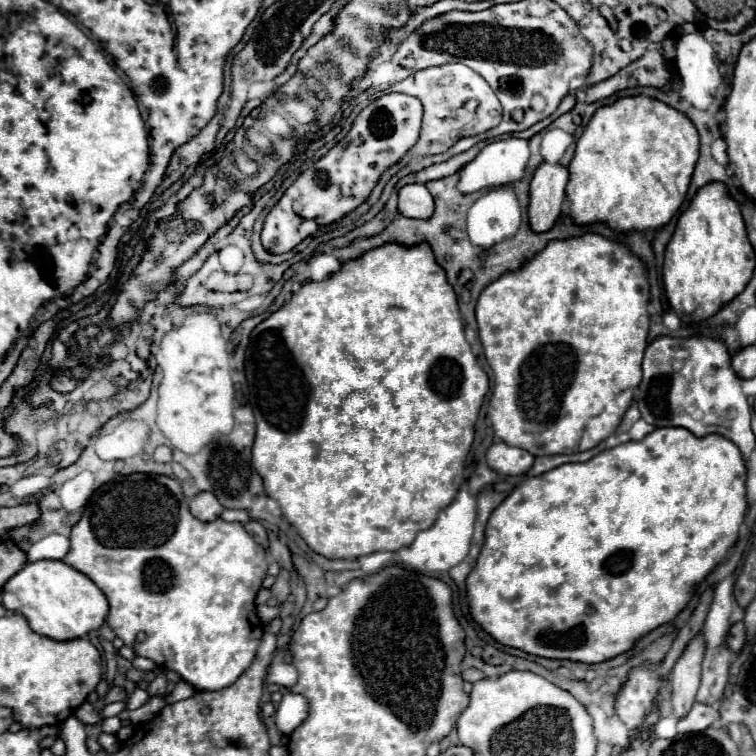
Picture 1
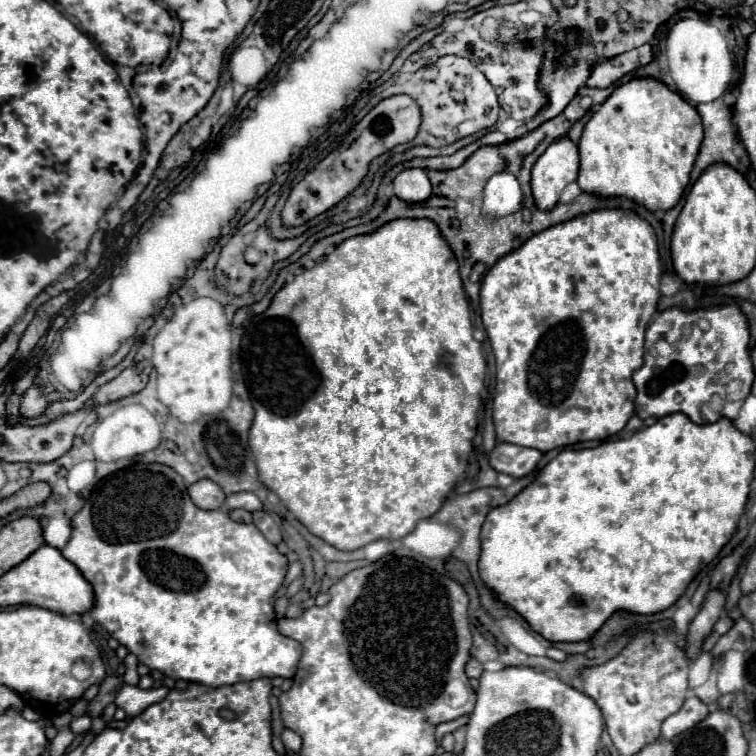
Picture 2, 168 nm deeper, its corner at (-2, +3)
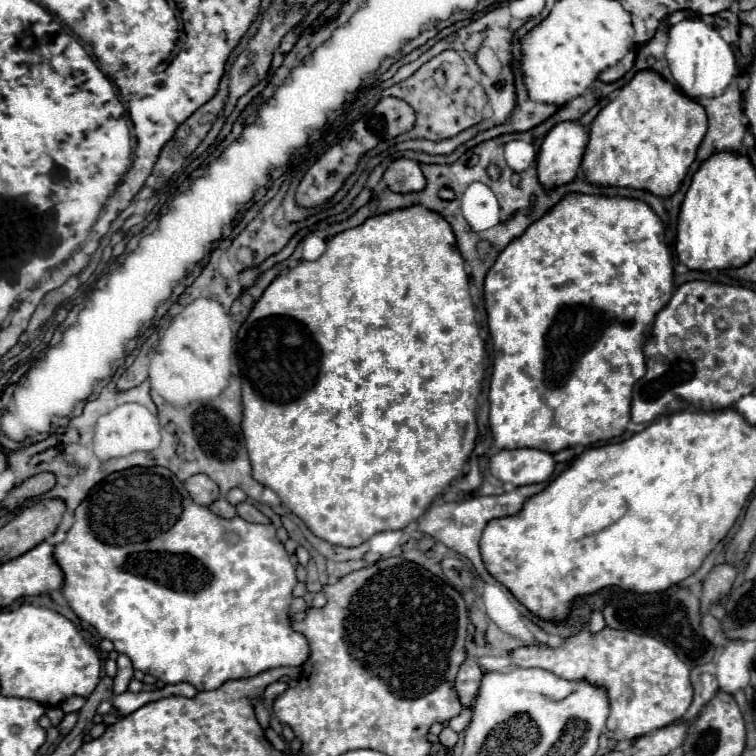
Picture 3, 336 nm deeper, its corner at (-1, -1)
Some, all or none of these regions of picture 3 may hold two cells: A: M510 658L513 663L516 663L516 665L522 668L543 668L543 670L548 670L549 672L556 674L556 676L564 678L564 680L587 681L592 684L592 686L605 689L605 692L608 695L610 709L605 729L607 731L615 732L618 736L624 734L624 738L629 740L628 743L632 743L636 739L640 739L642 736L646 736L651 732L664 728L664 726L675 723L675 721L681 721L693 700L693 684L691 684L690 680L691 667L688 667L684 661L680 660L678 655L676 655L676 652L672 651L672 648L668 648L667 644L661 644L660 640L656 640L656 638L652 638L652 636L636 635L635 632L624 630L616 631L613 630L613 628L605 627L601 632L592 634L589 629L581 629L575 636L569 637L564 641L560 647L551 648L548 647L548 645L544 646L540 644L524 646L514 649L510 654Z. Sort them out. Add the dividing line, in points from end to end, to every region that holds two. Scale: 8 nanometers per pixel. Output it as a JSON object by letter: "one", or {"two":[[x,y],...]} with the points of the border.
{"A":"one"}

